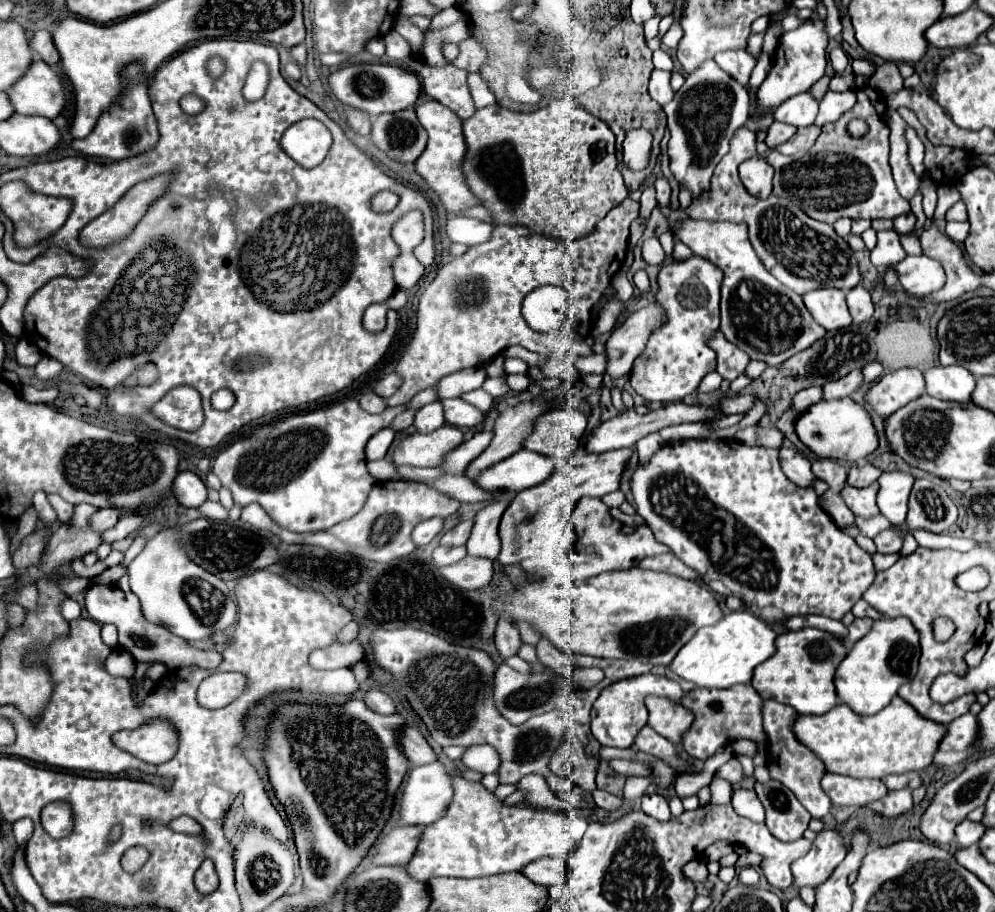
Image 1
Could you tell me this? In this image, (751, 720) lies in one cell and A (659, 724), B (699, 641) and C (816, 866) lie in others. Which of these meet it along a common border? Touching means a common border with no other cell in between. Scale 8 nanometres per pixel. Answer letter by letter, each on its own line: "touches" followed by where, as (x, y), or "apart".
A: touches (691, 724)
B: touches (721, 688)
C: apart

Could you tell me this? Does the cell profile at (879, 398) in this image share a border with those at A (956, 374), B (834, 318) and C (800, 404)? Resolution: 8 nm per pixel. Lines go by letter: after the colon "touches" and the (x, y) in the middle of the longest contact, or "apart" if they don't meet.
A: touches (923, 381)
B: apart
C: apart

